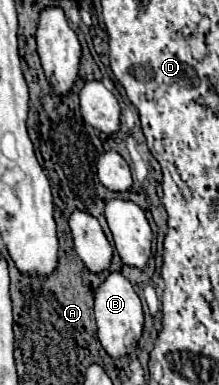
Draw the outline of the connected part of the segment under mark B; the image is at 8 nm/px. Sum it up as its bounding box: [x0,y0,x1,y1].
[95,273,145,359]

